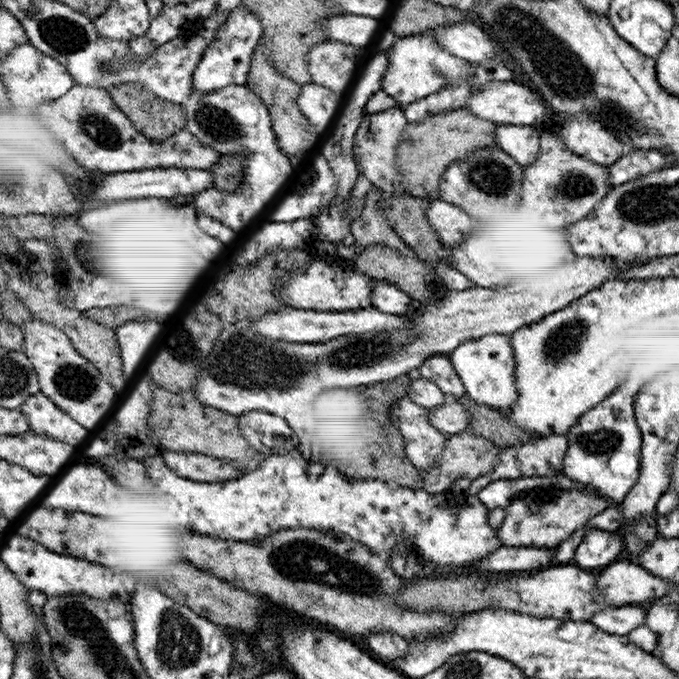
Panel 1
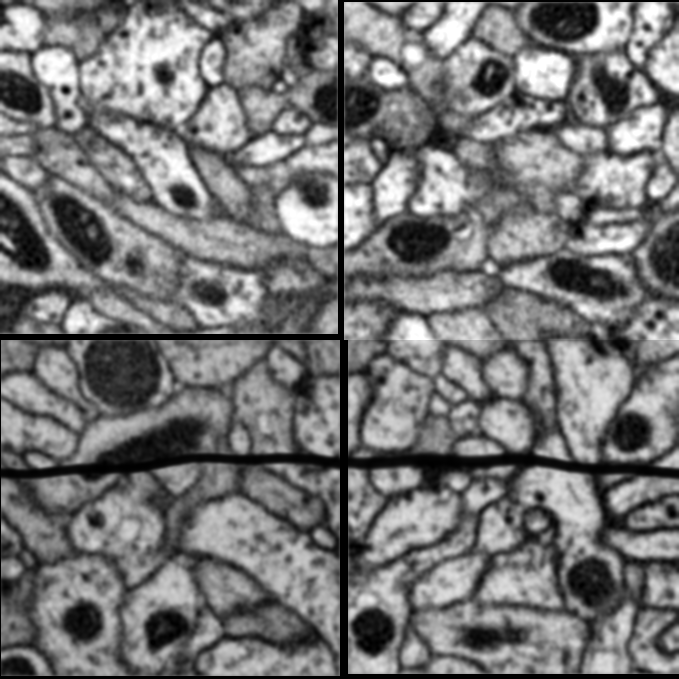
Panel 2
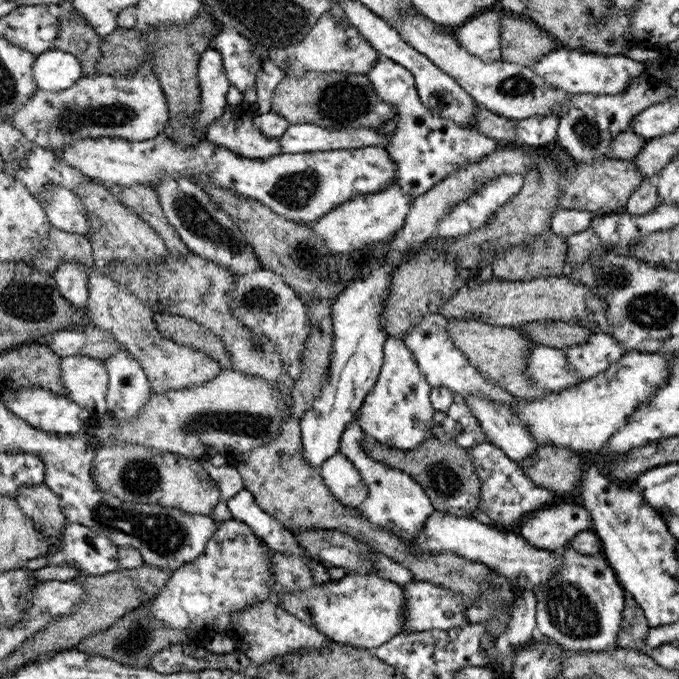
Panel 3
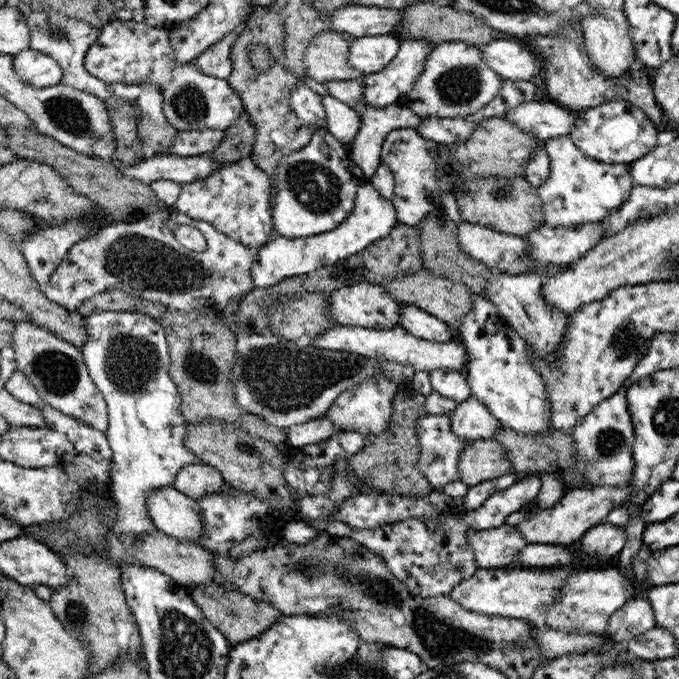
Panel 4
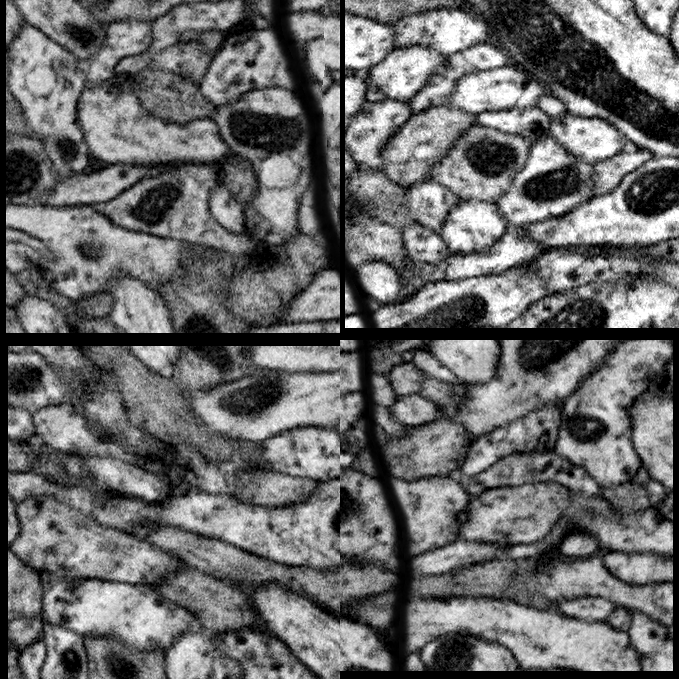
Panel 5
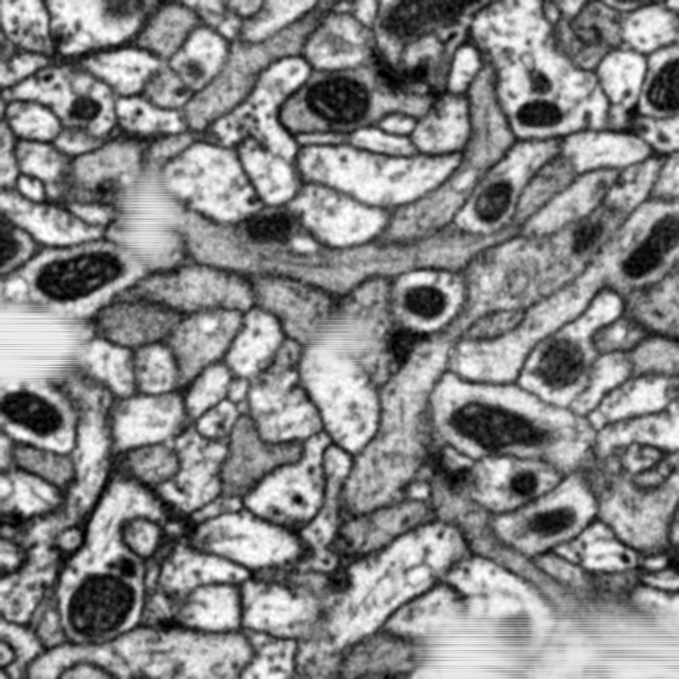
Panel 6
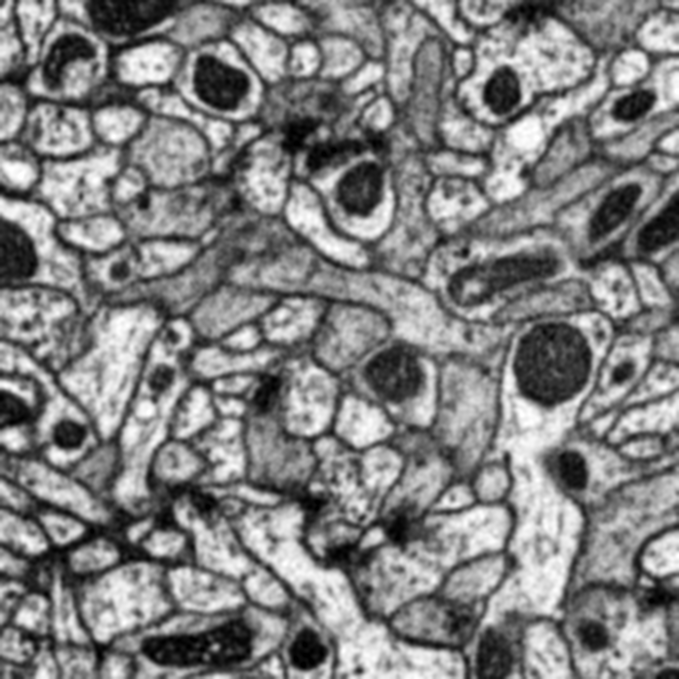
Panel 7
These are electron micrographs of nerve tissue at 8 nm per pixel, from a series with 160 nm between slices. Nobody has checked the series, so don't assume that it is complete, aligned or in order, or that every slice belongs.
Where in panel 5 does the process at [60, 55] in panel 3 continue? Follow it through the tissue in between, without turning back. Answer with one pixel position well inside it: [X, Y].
[48, 83]

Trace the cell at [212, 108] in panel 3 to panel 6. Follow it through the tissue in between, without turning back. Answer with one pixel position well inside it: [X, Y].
[465, 62]

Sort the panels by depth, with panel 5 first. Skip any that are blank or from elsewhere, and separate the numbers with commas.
5, 1, 4, 7, 2, 6, 3

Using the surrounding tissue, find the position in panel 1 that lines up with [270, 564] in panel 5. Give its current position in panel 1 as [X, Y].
[236, 546]

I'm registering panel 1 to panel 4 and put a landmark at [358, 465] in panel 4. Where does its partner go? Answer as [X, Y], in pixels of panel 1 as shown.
[349, 459]

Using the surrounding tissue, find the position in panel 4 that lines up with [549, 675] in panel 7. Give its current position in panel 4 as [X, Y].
[129, 675]

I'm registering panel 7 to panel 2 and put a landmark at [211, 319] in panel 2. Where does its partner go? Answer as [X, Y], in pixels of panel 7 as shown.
[465, 317]

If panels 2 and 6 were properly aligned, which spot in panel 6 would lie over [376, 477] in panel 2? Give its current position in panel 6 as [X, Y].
[310, 499]

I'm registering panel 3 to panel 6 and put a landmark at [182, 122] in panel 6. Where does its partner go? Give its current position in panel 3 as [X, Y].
[496, 122]

